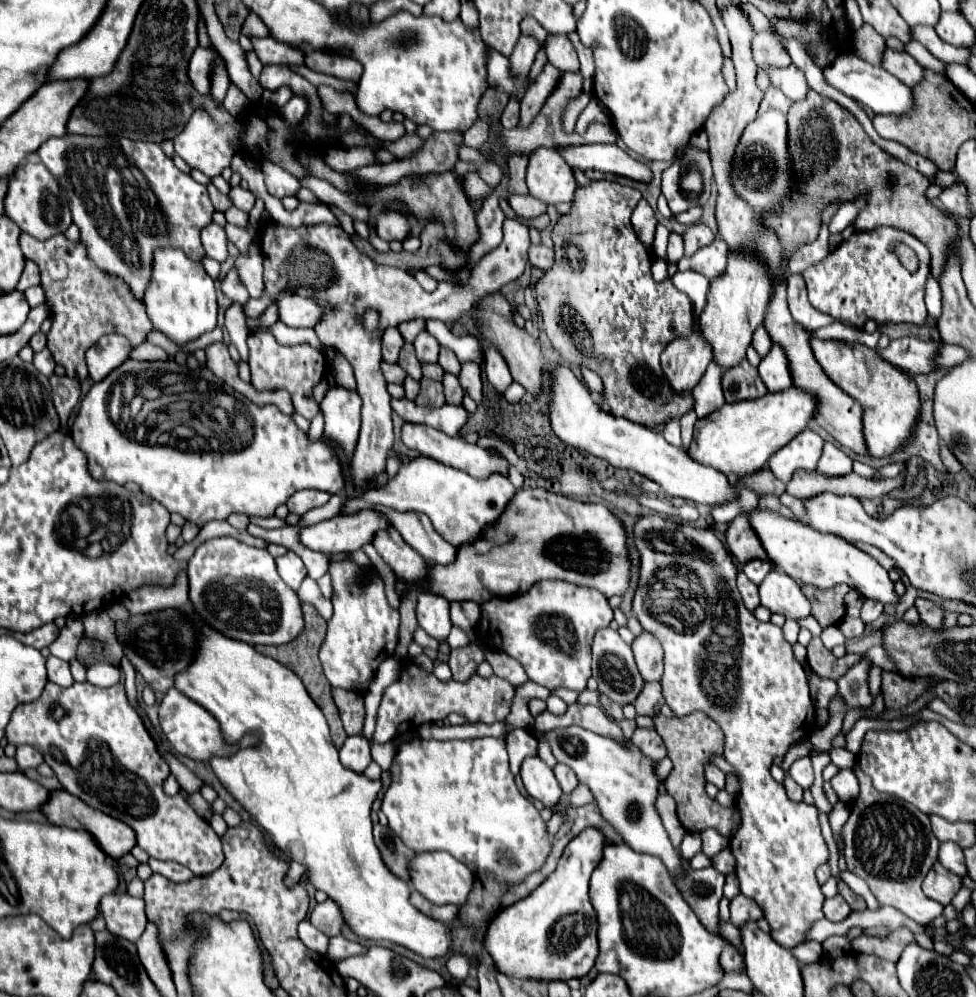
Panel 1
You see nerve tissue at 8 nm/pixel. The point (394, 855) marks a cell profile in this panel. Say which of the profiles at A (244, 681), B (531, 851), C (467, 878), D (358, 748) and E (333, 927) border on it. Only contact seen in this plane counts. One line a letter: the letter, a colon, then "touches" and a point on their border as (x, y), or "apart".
A: touches (383, 860)
B: touches (401, 840)
C: touches (409, 869)
D: apart
E: apart

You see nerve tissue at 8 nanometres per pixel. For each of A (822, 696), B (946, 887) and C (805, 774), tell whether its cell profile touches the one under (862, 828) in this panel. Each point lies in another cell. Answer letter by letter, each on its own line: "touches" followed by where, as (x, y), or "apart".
A: apart
B: touches (923, 889)
C: apart

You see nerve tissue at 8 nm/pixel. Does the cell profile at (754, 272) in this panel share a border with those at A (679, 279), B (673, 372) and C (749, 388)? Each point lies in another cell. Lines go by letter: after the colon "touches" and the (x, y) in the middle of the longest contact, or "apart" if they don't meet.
A: touches (706, 298)
B: touches (707, 342)
C: touches (734, 365)

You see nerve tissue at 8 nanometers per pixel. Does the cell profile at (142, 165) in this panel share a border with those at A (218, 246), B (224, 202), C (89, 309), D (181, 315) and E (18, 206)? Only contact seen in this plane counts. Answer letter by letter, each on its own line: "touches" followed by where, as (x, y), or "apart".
A: touches (201, 239)
B: touches (209, 198)
C: touches (107, 273)
D: touches (153, 263)
E: touches (58, 185)

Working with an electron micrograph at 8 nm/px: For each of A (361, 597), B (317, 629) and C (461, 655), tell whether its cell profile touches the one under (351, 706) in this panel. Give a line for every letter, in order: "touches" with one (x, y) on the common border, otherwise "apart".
A: touches (344, 688)
B: touches (338, 713)
C: apart

